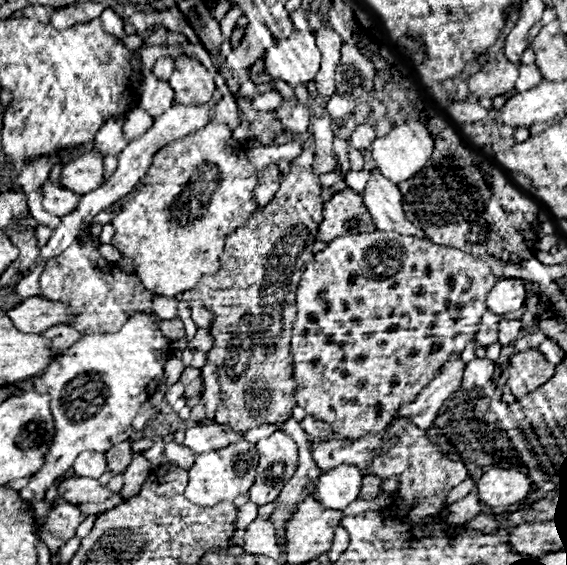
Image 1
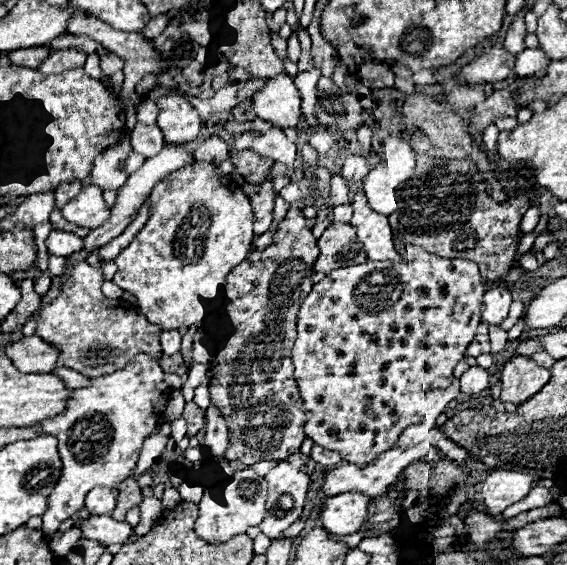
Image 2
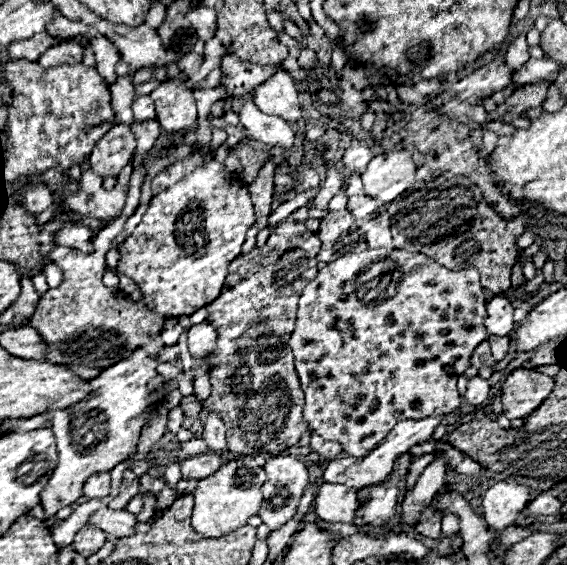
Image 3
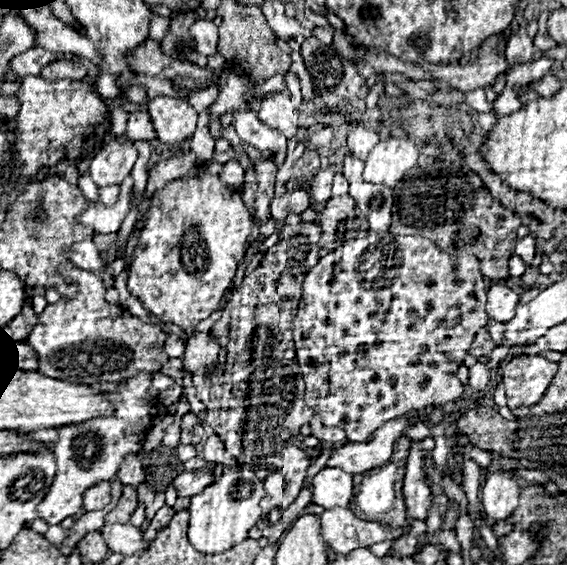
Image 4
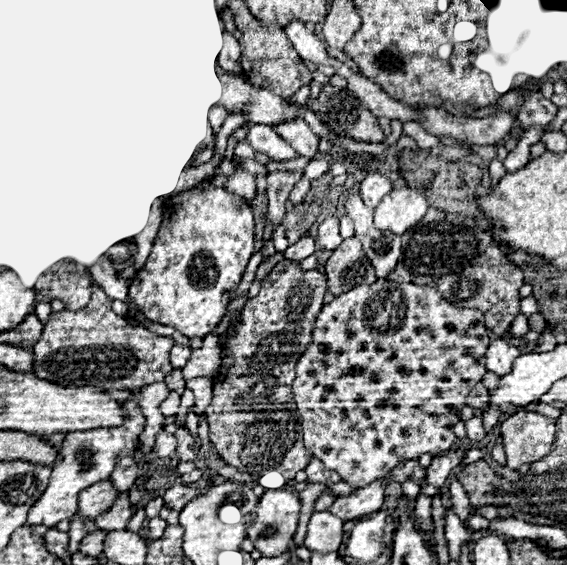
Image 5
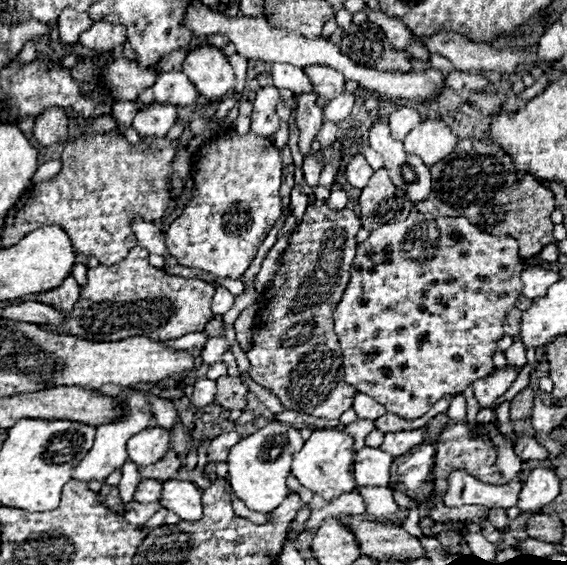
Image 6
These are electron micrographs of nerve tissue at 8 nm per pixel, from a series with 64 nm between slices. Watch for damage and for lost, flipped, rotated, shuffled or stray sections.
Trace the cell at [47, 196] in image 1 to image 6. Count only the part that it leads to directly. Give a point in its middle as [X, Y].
[150, 238]

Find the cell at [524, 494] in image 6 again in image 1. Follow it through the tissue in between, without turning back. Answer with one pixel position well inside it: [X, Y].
[497, 488]

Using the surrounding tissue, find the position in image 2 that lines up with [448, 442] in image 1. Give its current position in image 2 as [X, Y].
[451, 445]

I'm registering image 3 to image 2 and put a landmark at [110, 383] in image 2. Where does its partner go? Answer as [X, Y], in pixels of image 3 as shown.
[108, 373]

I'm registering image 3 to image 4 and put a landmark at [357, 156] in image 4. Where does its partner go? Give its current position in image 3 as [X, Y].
[356, 170]

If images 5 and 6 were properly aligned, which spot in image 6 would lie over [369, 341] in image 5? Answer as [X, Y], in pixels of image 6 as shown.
[406, 275]

